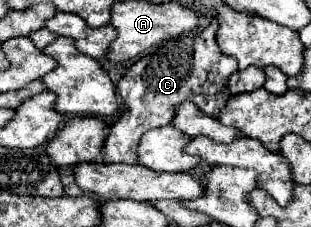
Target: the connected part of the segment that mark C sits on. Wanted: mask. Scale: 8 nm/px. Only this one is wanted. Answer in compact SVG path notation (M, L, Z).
M219 20L211 24L197 36L183 36L179 40L169 40L159 46L155 52L137 60L117 84L119 94L127 106L127 112L111 126L105 140L105 164L137 162L137 146L141 136L151 128L161 128L171 124L175 118L175 108L183 102L195 102L209 116L217 116L227 104L227 78L237 70L235 58L221 52L217 46L217 28Z

